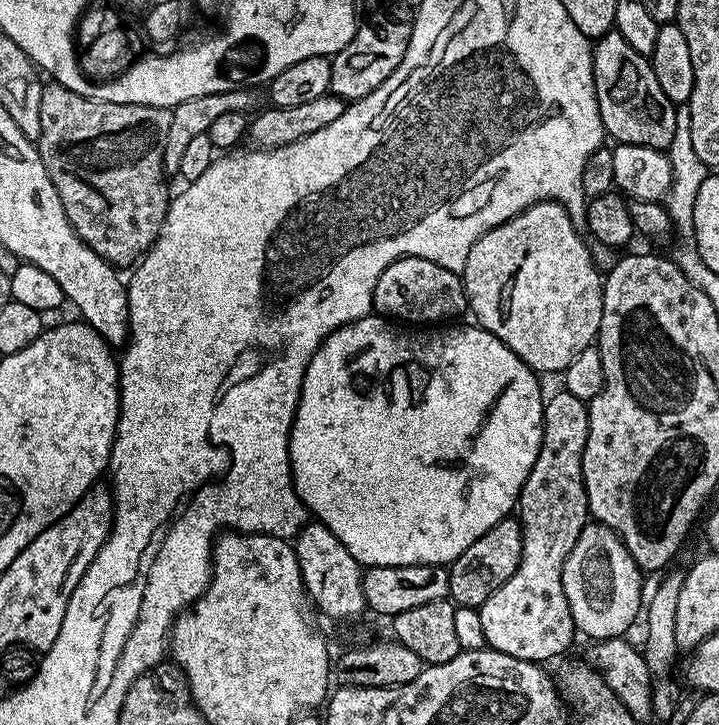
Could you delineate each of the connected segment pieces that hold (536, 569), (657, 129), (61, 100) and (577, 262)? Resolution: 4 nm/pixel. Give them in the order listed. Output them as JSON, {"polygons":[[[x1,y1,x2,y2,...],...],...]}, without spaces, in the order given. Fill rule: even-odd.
{"polygons":[[[557,392,557,396,549,395,544,405,542,446,520,491,518,519,522,530,522,558,518,570,479,608,487,647,533,662,545,662,562,655,571,646,572,635,577,635,570,602,566,602,566,590,562,586,562,570,570,550,574,550,574,542,578,542,578,534,582,534,590,520,582,478,588,404,569,392]],[[613,30,595,41,592,73,605,133,621,144,668,150,676,136,678,108,666,94,662,94,662,86,658,86,658,78,654,78,649,57,626,46,622,34]],[[55,82,45,83,41,87,40,139,38,147,42,162,48,171,50,182,54,182,54,186,58,190,58,198,62,202,66,218,72,223,72,229,79,234,86,246,90,246,90,250,94,250,102,259,107,260,113,266,121,266,120,264,135,265,160,236,160,227,166,218,170,203,170,191,168,192,167,186,164,185,164,179,166,179,164,171,164,139,166,138,166,130,170,130,171,117,172,113,167,108,155,108,149,104,120,104,116,98,83,96,74,90,66,90,66,86]],[[554,200,531,204,505,224,482,234,464,263,464,292,468,296,471,315,476,315,475,323,514,350,514,354,518,354,518,358,537,374,563,373,574,354,589,348,600,335,604,301,602,272,596,269,592,252,584,245,585,237,580,237,576,228,563,204]]]}

